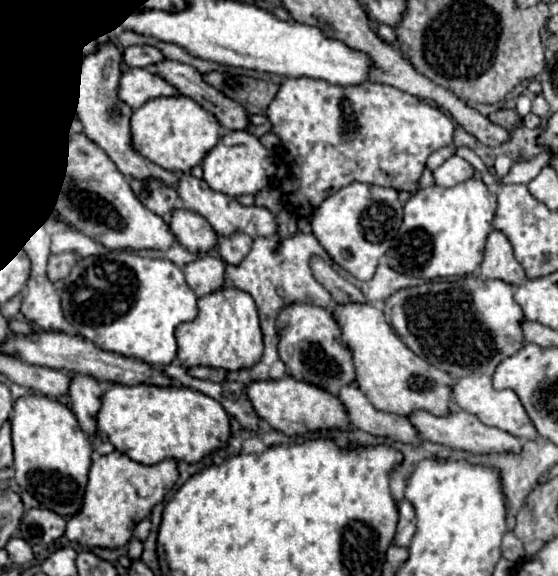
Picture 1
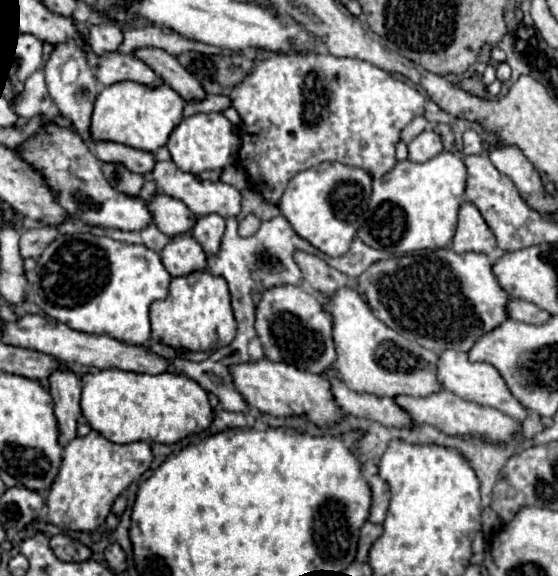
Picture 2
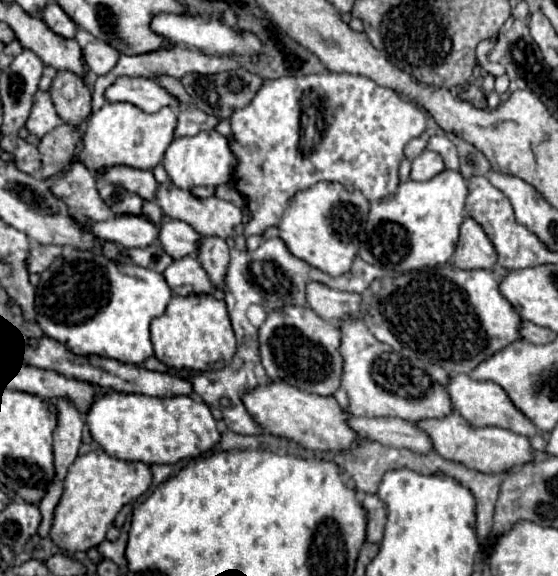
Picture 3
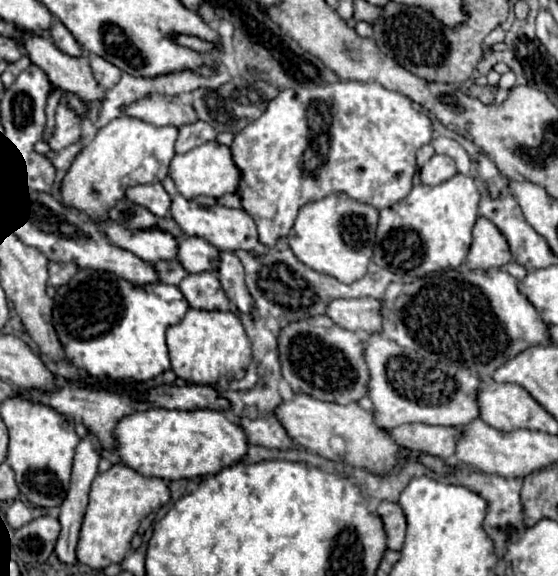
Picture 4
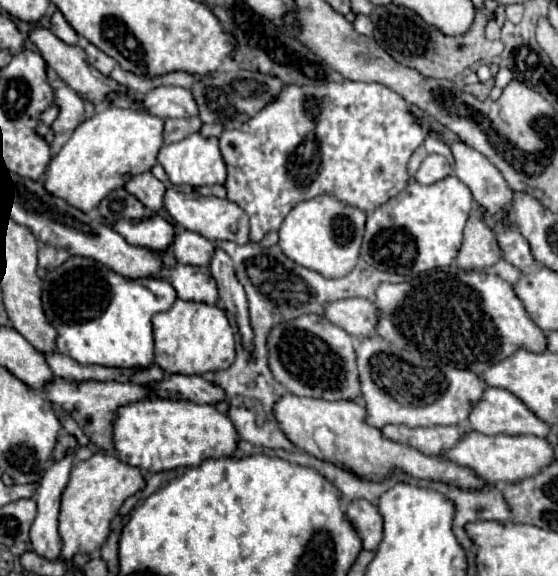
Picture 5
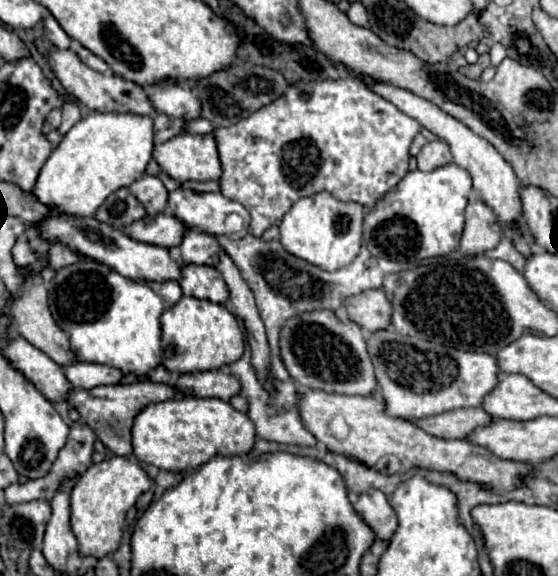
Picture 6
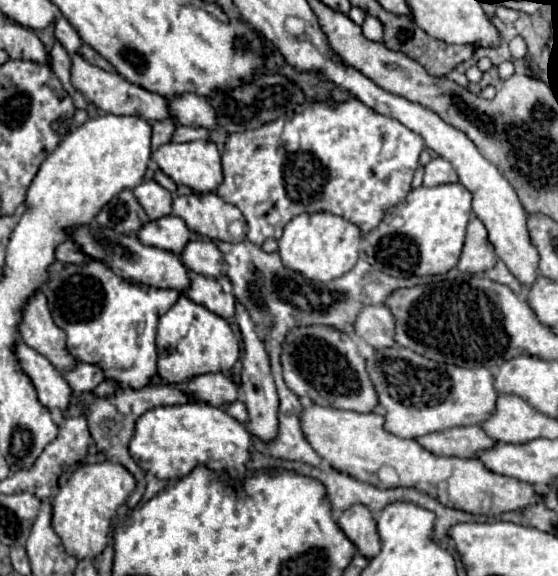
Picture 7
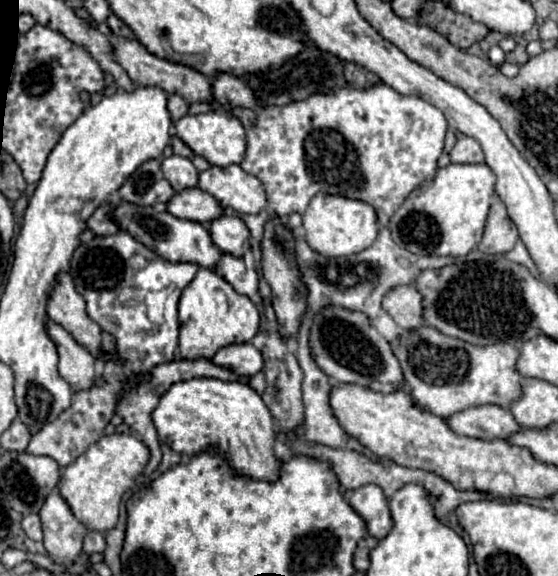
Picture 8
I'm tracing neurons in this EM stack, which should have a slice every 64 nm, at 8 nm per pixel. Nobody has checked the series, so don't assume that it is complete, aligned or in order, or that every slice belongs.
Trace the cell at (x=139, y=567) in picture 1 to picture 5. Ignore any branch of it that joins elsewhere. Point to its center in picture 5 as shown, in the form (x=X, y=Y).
(x=96, y=571)

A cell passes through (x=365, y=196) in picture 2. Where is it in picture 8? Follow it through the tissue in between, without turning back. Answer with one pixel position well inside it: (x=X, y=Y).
(x=336, y=226)

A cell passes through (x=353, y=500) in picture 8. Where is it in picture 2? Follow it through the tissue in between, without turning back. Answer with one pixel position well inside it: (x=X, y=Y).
(x=381, y=490)

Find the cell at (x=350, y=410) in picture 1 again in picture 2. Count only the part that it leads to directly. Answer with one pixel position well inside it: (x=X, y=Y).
(x=382, y=409)

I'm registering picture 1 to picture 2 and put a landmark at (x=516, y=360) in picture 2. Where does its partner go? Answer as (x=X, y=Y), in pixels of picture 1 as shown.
(x=543, y=389)

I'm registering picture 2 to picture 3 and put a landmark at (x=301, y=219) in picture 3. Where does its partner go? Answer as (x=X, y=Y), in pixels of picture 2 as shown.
(x=302, y=202)

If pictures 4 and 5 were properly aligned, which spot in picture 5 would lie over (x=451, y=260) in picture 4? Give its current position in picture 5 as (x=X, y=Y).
(x=439, y=259)

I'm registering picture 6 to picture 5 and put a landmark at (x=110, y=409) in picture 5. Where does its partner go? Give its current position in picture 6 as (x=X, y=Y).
(x=119, y=408)

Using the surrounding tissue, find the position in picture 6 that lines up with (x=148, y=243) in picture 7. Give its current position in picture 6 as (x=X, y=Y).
(x=149, y=241)

